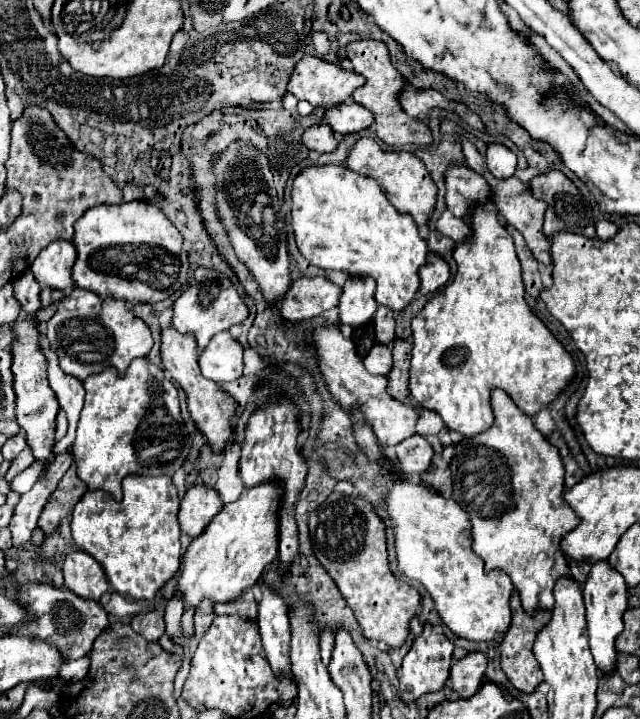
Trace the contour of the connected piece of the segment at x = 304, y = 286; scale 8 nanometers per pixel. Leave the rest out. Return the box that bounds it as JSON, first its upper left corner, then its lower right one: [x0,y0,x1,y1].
[280,276,342,320]

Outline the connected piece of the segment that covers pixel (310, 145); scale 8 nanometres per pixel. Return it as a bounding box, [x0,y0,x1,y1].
[302,122,336,154]

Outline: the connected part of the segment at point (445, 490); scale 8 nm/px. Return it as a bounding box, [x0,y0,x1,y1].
[420,454,452,498]

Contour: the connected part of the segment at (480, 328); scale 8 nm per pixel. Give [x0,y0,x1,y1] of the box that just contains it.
[410,206,574,436]

